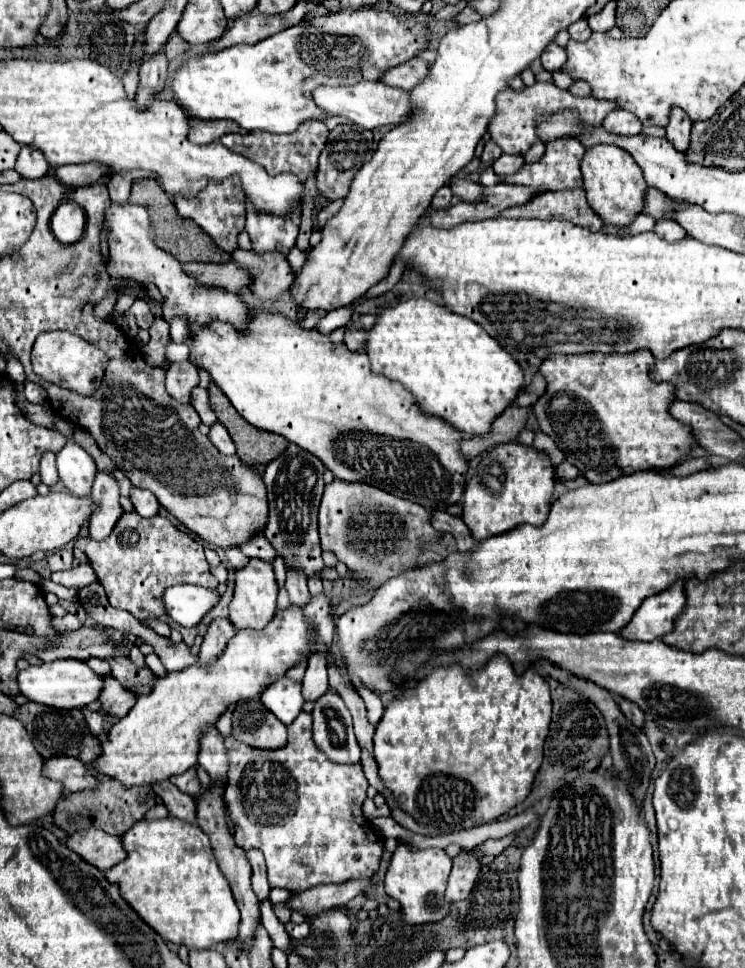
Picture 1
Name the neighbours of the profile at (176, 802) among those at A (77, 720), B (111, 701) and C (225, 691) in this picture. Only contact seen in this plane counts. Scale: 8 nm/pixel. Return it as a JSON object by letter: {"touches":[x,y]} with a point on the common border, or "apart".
{"A":"apart","B":"apart","C":{"touches":[160,781]}}

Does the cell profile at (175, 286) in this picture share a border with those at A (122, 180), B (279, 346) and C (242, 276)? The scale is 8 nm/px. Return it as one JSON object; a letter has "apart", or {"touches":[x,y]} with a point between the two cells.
{"A":{"touches":[119,203]},"B":{"touches":[227,324]},"C":{"touches":[203,283]}}

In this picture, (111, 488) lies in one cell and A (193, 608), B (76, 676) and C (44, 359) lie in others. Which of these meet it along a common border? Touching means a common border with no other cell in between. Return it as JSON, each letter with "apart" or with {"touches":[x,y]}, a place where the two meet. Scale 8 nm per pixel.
{"A":"apart","B":"apart","C":"apart"}

